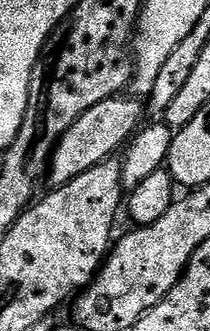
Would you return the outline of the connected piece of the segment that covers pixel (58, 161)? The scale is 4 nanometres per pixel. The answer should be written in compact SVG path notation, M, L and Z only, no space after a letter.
M113 97L94 105L94 109L86 109L86 113L82 113L82 117L78 117L78 121L74 121L72 128L61 137L52 151L50 179L52 175L53 188L74 181L74 177L94 169L94 165L98 165L103 159L113 158L140 130L142 126L140 118L145 118L145 108L139 98L124 98Z

